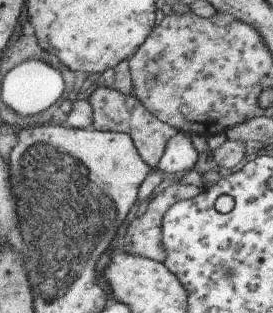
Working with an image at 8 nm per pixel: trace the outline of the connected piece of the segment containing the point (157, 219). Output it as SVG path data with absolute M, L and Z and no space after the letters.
M184 182L168 185L162 192L150 197L144 214L136 217L126 228L123 246L128 254L138 254L164 263L166 250L162 246L163 222L166 212L182 202L198 196L203 188Z

